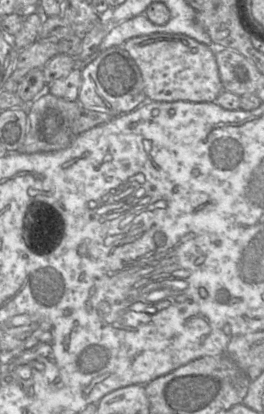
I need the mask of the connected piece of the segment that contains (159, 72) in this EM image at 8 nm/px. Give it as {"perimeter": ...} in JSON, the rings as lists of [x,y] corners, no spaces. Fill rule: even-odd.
{"perimeter":[[[154,33],[133,37],[123,44],[123,48],[140,69],[147,101],[215,102],[223,91],[215,48],[185,34]]]}

